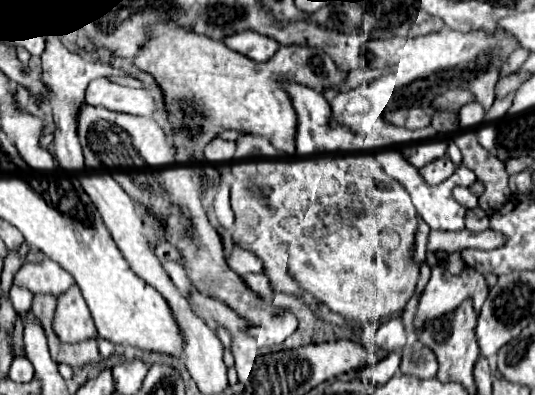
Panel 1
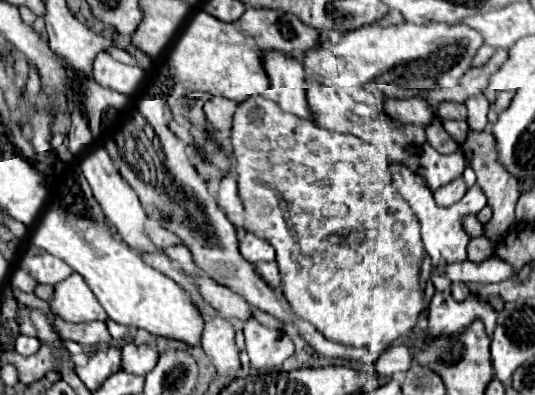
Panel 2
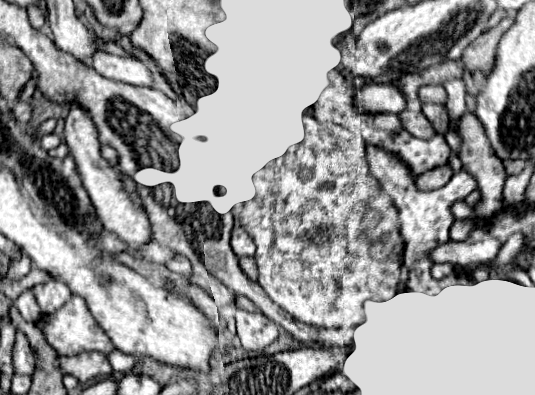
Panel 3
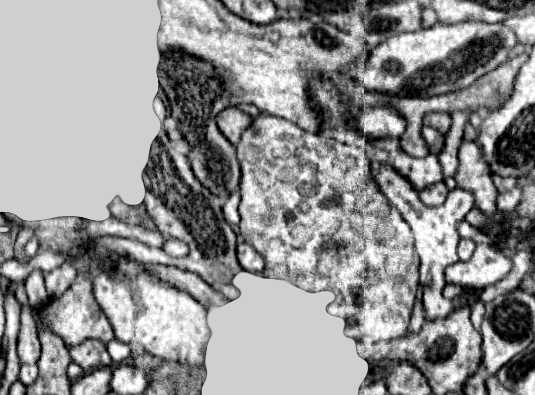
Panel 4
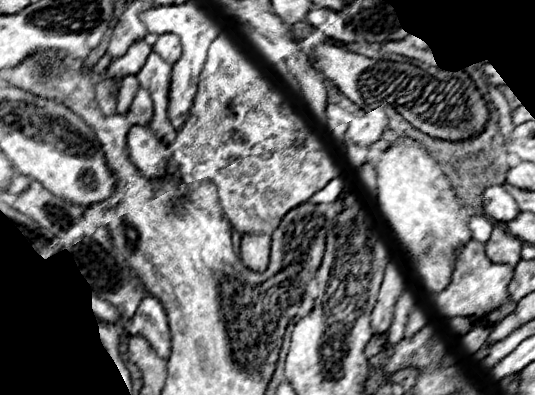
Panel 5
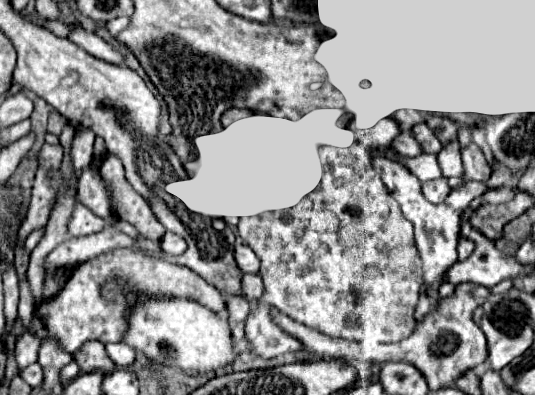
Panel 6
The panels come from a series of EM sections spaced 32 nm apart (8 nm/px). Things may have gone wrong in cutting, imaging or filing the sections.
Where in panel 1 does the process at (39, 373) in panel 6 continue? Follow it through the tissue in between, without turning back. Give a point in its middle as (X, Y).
(22, 372)

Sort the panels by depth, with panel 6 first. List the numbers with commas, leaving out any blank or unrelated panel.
6, 5, 4, 3, 2, 1

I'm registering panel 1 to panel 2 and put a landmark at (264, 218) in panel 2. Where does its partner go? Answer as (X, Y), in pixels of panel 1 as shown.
(251, 230)

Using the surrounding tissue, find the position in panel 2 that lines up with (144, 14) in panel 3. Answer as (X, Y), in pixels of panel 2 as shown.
(140, 16)

